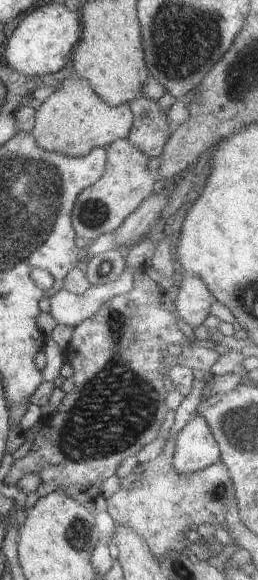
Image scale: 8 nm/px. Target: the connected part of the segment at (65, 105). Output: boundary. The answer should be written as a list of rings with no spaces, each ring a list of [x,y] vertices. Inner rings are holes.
[[[80,77],[66,78],[54,93],[38,108],[31,132],[36,143],[44,150],[66,156],[84,157],[96,149],[104,148],[118,140],[126,140],[133,124],[129,104],[112,107],[100,99],[86,81]]]

